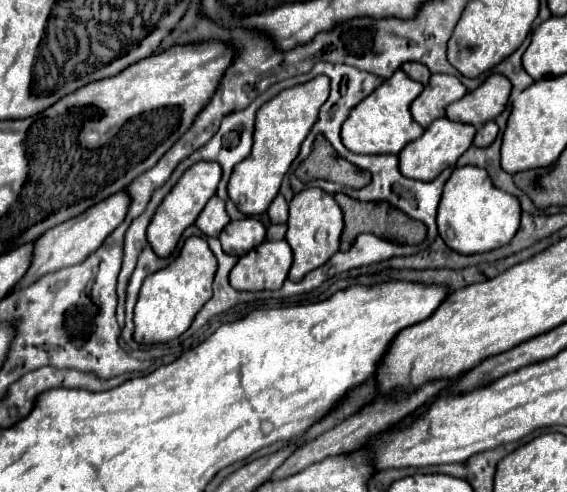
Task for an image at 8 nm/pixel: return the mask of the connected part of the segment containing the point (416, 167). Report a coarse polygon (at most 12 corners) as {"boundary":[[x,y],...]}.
{"boundary":[[438,118],[400,154],[406,178],[430,182],[472,146],[472,124]]}

